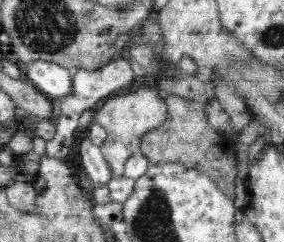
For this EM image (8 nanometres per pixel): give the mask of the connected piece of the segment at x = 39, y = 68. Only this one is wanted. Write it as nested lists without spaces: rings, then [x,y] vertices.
[[[35,61],[29,65],[23,63],[19,66],[25,79],[31,79],[32,85],[44,95],[59,99],[72,92],[70,70],[57,63]]]

